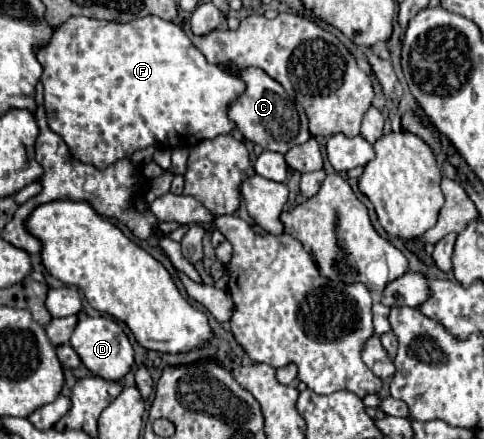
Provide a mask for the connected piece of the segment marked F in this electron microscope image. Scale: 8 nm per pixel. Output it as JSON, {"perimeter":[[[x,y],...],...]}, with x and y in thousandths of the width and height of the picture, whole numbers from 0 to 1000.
{"perimeter":[[[151,36],[114,68],[101,105],[81,114],[76,137],[89,150],[85,191],[101,292],[134,319],[151,355],[205,387],[304,333],[399,337],[415,319],[477,305],[486,282],[469,255],[506,205],[494,173],[432,146],[370,55],[324,36],[300,36],[267,55]]]}

